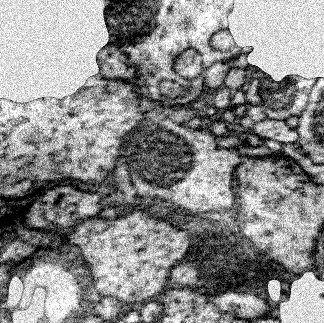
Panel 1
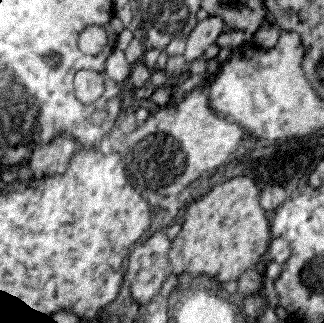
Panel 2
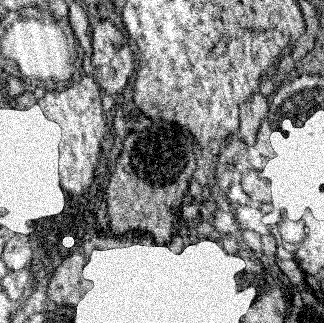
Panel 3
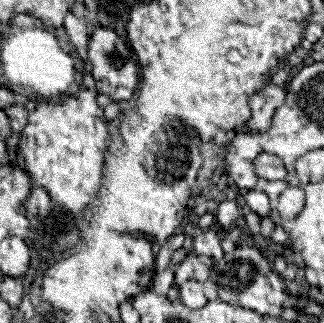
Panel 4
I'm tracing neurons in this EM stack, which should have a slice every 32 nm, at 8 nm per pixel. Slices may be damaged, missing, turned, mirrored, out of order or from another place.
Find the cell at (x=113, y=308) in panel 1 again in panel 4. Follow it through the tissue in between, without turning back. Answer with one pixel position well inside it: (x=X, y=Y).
(x=18, y=115)

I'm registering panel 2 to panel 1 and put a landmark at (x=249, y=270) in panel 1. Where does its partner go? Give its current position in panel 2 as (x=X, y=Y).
(x=302, y=152)

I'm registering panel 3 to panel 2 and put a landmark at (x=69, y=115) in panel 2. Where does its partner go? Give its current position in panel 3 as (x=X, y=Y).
(x=255, y=153)

